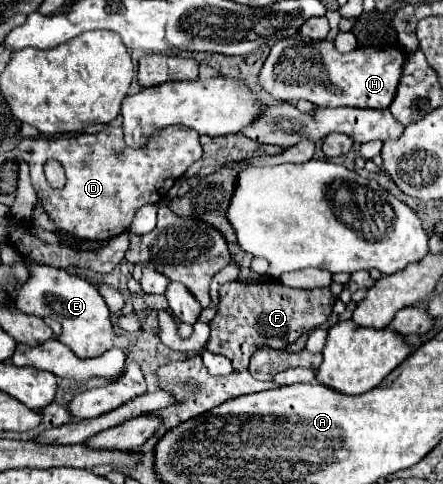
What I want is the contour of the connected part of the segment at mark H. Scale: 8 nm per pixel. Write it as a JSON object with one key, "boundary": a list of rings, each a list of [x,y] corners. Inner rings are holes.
{"boundary":[[[287,37],[271,47],[259,71],[259,87],[275,99],[307,99],[321,107],[369,107],[387,109],[395,97],[403,71],[405,53],[401,47],[359,47],[351,53],[339,53],[331,41],[305,41]]]}

